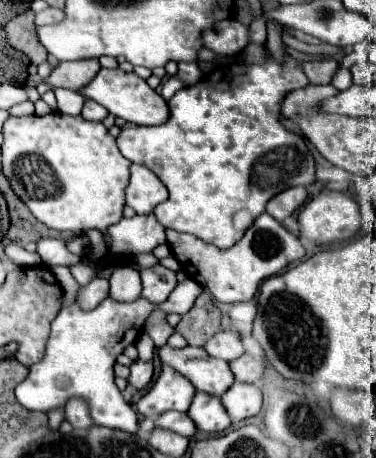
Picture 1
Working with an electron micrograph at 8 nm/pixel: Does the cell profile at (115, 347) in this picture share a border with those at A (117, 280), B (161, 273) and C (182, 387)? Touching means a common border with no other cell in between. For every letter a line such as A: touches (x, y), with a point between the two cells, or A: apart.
A: touches (121, 301)
B: touches (159, 303)
C: touches (137, 411)

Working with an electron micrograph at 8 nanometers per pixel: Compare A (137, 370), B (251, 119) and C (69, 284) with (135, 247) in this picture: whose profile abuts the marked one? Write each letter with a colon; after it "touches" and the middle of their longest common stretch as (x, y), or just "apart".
A: apart
B: touches (159, 221)
C: apart

